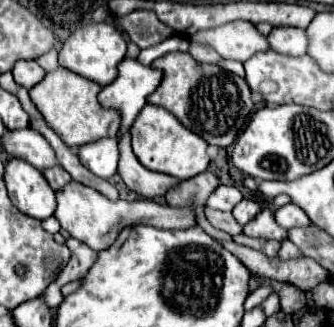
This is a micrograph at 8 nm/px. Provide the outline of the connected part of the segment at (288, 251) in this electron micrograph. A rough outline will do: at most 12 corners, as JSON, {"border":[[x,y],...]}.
{"border":[[290,240],[278,252],[280,260],[302,258],[302,252]]}

